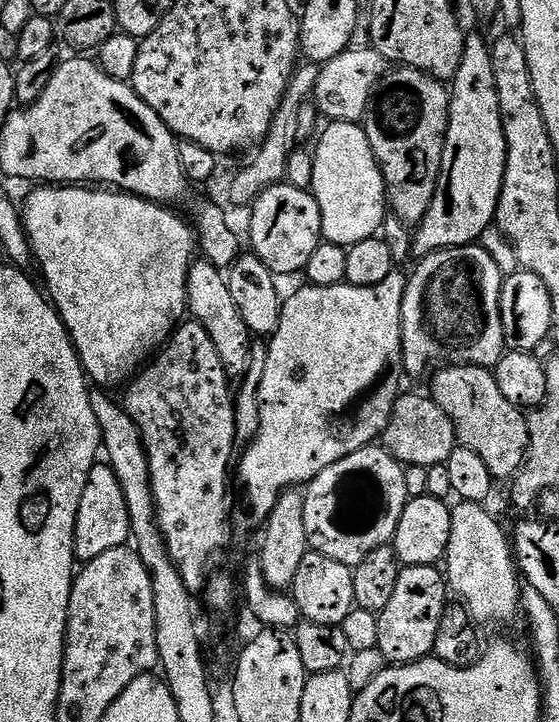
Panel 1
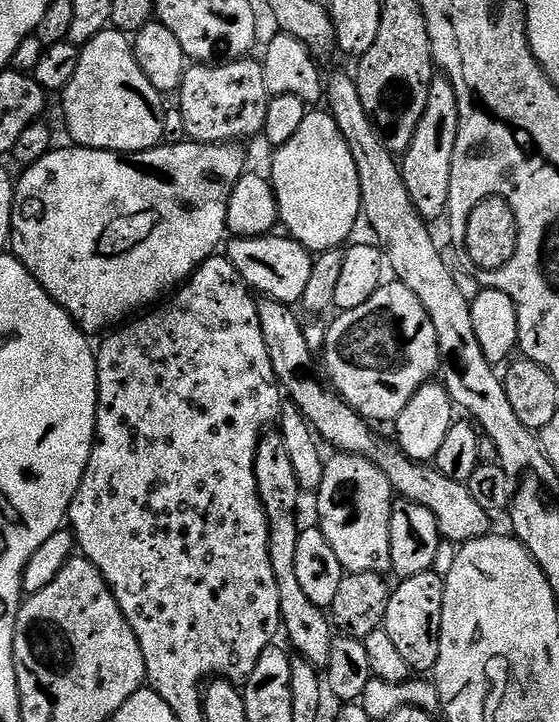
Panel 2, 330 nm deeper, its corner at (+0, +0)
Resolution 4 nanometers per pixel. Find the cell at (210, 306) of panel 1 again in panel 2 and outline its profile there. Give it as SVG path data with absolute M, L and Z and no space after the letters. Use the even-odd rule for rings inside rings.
M279 430L263 433L254 454L254 478L258 486L258 498L268 519L268 545L270 546L270 566L274 569L274 582L278 582L278 606L283 635L288 635L292 643L291 651L303 660L309 660L318 670L327 669L330 646L334 639L334 629L329 613L314 606L310 597L298 583L298 573L294 571L294 561L298 554L298 538L302 524L296 521L296 507L300 504L302 489L291 466L290 455L286 452L286 442Z

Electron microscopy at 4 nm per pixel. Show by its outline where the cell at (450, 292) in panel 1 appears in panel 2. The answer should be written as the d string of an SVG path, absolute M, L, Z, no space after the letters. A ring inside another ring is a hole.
M399 282L388 283L381 283L380 289L370 298L366 298L362 306L354 306L354 310L339 313L326 334L322 351L322 368L324 364L331 387L340 399L346 401L359 416L369 422L396 421L398 414L406 410L406 402L410 402L410 398L414 398L420 387L437 375L440 367L438 334L434 334L434 322L430 322L430 314L426 314L422 302L414 298L414 290Z

